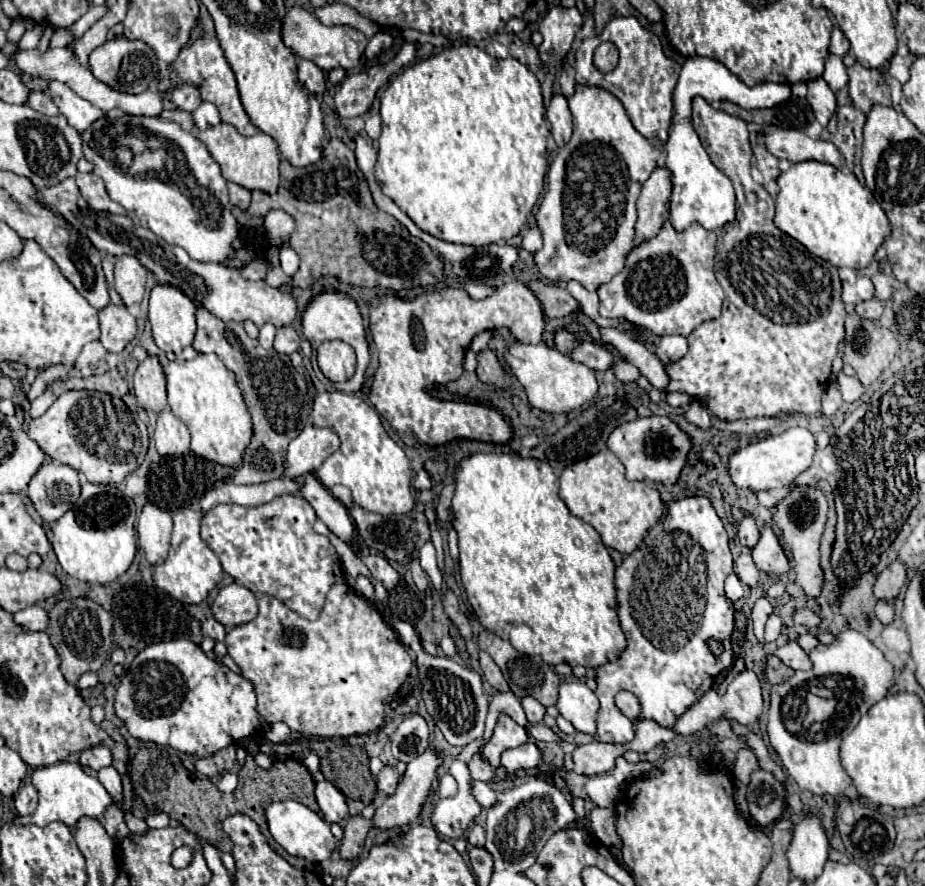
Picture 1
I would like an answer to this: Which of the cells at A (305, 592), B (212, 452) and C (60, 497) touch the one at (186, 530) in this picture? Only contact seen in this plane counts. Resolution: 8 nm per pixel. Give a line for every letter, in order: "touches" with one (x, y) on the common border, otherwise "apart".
A: touches (210, 547)
B: apart
C: apart

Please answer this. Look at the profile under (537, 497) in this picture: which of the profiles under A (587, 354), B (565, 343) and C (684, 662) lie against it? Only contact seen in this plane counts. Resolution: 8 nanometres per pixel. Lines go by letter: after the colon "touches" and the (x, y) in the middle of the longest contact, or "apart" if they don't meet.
A: apart
B: apart
C: touches (618, 622)

